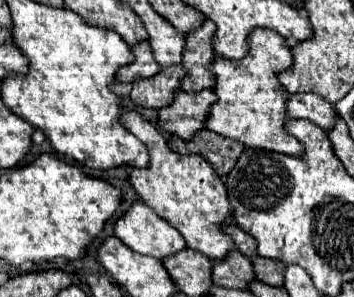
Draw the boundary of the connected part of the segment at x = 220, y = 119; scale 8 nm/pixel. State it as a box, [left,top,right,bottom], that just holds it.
[204,27,304,155]

